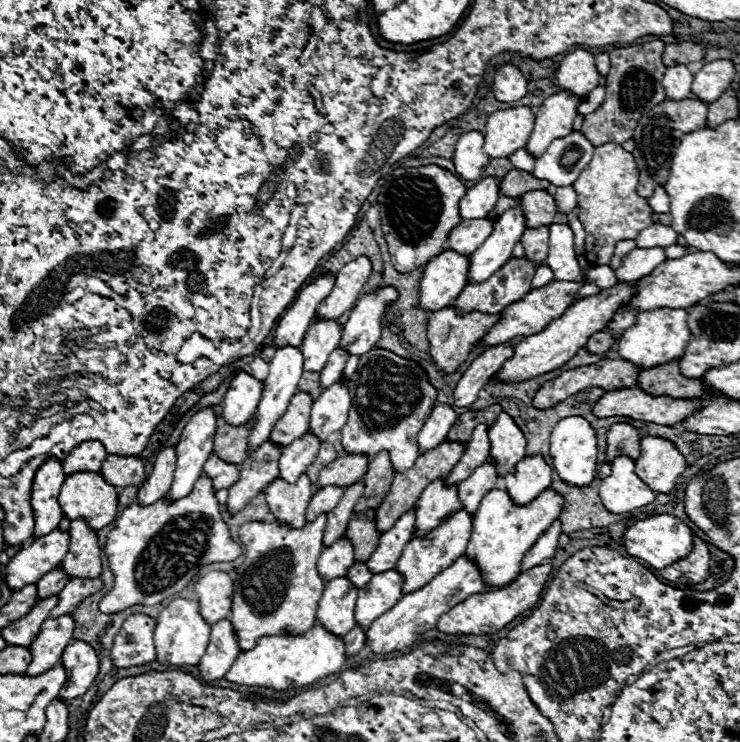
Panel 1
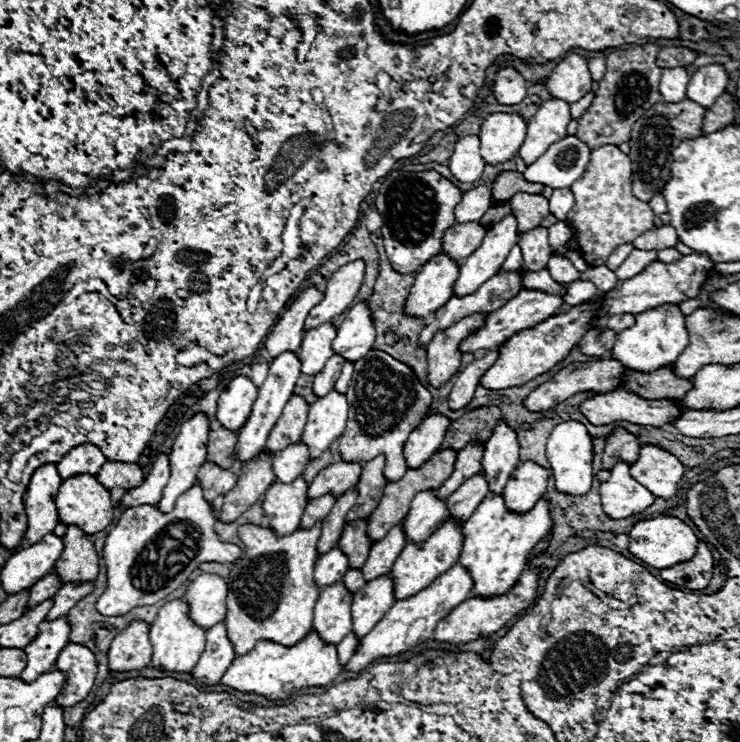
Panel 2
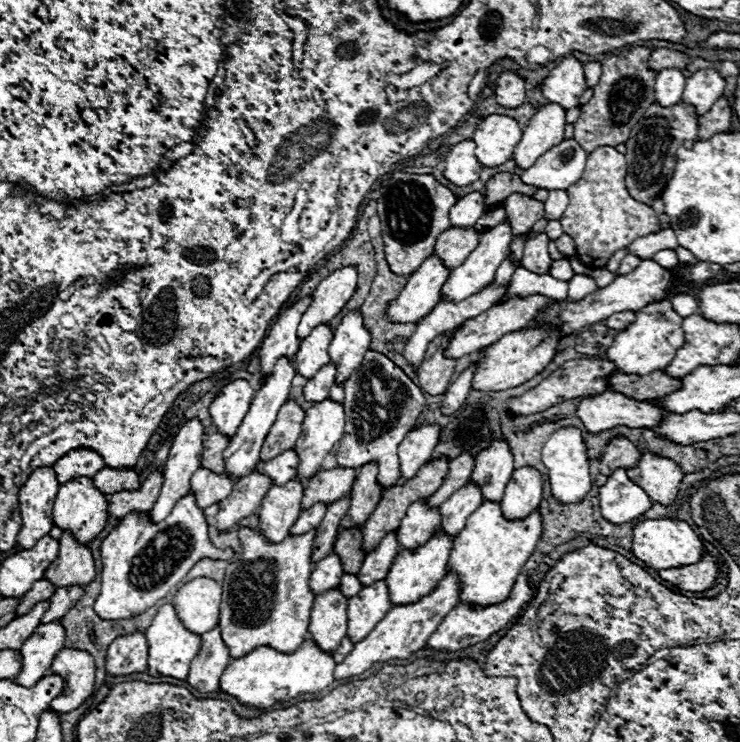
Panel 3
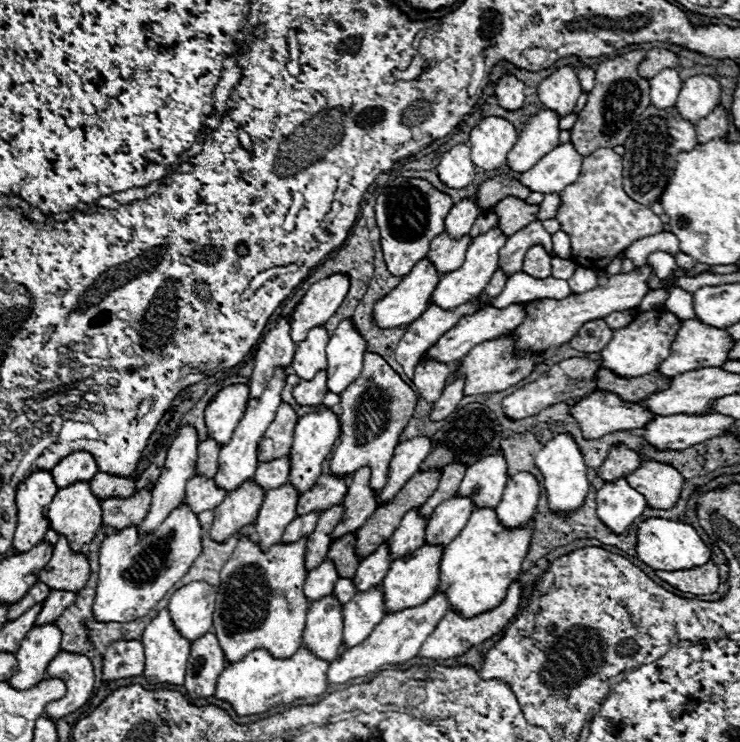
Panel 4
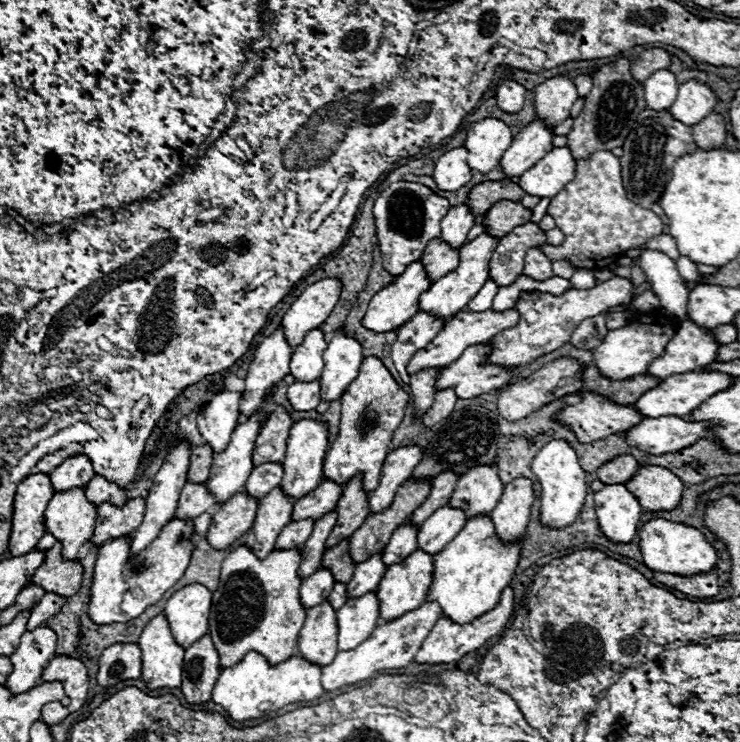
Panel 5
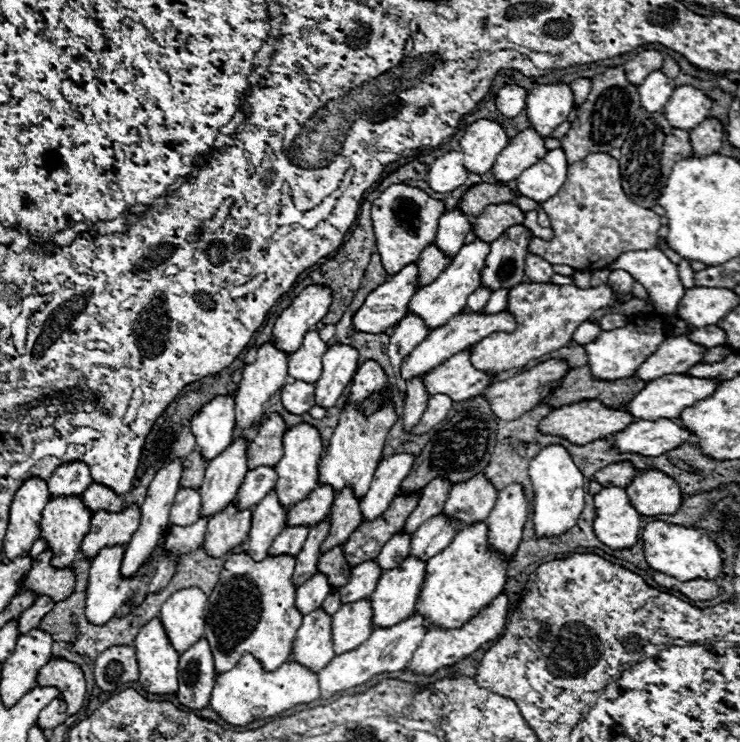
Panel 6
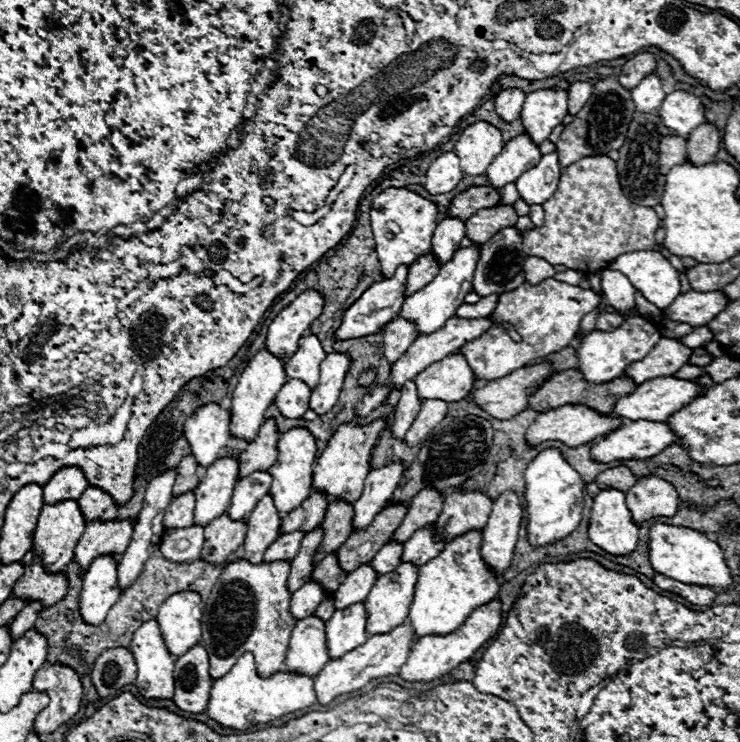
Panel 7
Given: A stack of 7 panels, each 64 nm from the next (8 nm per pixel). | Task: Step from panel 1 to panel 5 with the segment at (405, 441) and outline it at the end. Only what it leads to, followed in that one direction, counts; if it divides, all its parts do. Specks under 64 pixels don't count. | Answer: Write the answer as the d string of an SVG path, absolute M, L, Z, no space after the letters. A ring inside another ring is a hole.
M366 356L362 360L362 368L358 378L346 388L340 398L342 418L336 440L330 444L326 460L324 460L324 478L334 480L338 484L348 482L356 476L356 472L364 472L364 490L370 492L380 482L380 472L386 456L390 454L390 442L394 430L404 420L404 410L410 404L408 392L394 380L388 368L376 356Z

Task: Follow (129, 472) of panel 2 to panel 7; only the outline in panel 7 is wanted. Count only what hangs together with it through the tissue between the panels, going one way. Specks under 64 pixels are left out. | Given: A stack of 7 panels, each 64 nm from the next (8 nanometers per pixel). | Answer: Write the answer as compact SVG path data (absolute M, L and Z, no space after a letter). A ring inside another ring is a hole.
M88 486L86 492L78 498L78 504L82 508L82 514L86 516L86 522L98 520L98 518L112 520L116 518L116 512L118 512L118 504L114 502L114 498L110 498L108 492L96 486Z

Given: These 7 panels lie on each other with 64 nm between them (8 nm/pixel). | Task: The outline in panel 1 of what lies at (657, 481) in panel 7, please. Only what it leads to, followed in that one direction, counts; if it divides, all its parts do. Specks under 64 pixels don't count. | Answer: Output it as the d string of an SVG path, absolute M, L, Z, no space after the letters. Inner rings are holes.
M644 436L640 456L636 460L636 472L658 494L668 494L676 478L686 470L686 458L678 448L660 436Z

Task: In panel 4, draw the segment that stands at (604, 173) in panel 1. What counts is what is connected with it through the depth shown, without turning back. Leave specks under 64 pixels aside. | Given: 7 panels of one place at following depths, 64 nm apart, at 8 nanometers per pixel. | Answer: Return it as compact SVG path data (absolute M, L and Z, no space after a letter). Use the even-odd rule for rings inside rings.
M598 148L582 162L578 184L560 192L562 206L556 220L562 232L570 236L572 260L582 268L604 270L612 258L624 252L632 242L662 232L660 218L644 204L634 202L622 186L622 156L610 148Z

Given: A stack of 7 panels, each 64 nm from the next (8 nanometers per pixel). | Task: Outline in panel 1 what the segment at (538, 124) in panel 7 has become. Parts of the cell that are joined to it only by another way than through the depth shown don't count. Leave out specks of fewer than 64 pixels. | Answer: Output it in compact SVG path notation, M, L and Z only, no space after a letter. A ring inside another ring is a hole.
M574 50L566 54L560 62L560 70L556 70L556 84L560 88L568 88L578 96L586 96L596 86L600 86L600 74L594 64L594 54L586 50Z

